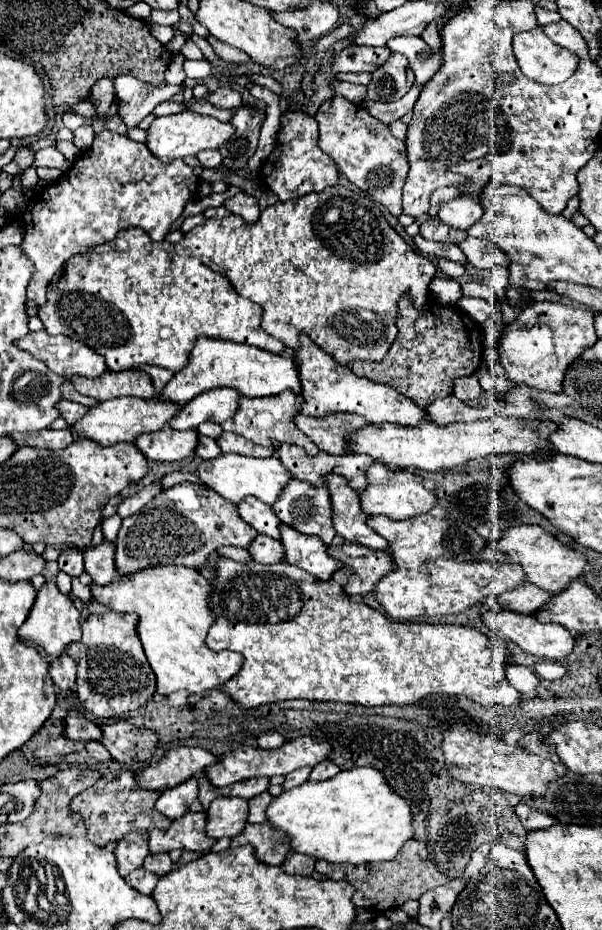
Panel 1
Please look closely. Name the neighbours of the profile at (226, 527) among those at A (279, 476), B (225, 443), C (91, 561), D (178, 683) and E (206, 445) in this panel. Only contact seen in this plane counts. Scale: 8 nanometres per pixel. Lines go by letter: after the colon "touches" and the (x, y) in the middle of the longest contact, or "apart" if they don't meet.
A: touches (216, 492)
B: apart
C: touches (114, 559)
D: touches (157, 565)
E: apart

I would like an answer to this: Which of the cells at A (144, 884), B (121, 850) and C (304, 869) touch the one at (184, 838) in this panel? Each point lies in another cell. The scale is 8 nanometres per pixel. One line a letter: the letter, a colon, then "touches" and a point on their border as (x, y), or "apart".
A: apart
B: touches (147, 841)
C: apart

